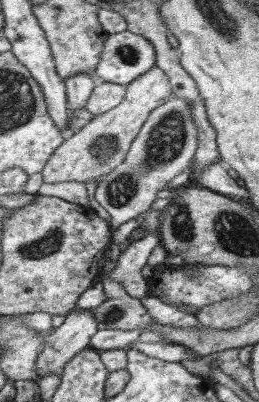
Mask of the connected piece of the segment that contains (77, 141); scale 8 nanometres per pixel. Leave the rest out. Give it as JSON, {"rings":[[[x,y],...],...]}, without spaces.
{"rings":[[[158,65],[132,81],[127,85],[126,97],[122,104],[101,116],[94,117],[82,129],[66,138],[65,143],[54,152],[42,171],[43,181],[52,184],[65,181],[85,182],[99,180],[110,171],[114,171],[124,163],[148,116],[174,96],[172,89],[169,74]]]}

